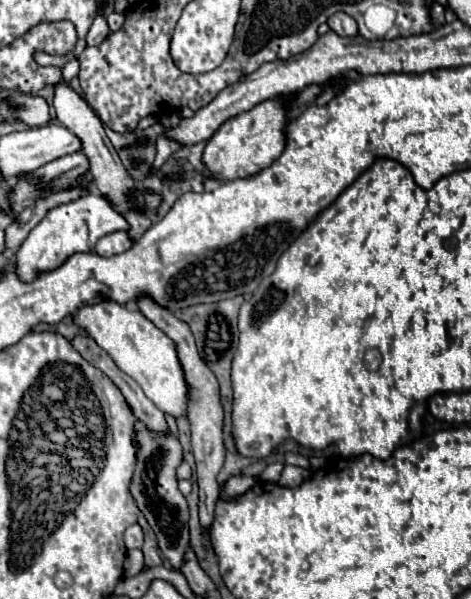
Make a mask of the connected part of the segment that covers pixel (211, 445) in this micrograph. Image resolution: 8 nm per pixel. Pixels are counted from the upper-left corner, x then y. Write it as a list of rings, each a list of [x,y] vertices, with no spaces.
[[[143,297],[137,301],[141,313],[155,323],[167,337],[171,337],[177,345],[179,361],[185,371],[185,379],[189,383],[189,423],[191,423],[191,445],[193,445],[193,455],[195,455],[195,465],[197,465],[197,475],[199,475],[199,519],[201,525],[207,529],[213,521],[213,509],[207,507],[207,503],[215,501],[215,477],[221,471],[221,465],[225,461],[225,441],[223,441],[223,405],[221,405],[221,395],[219,395],[219,383],[215,375],[211,375],[211,369],[199,359],[195,339],[191,335],[191,329],[187,323],[179,321],[171,311],[161,309],[155,305],[149,297]]]

